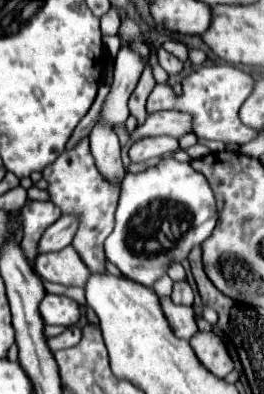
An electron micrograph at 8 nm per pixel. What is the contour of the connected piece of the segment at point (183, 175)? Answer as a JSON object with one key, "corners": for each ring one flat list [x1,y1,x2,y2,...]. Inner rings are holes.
{"corners":[[166,157,158,165,148,167,136,175,126,173,126,177,122,181,122,193,120,193,118,209,116,209,116,227,104,243,106,257,122,271,124,277,128,277,136,283,142,283,146,287,152,287,158,279,162,279,168,273,172,263,182,263,184,259,188,259,190,251,196,245,202,245,212,235,216,223,218,223,216,199,214,199,210,185,202,177,202,173,194,171,188,163,178,163,170,157],[156,201,176,201,176,203,186,205,192,213,190,245,182,245,182,255,144,255,144,247,150,247,154,243,154,239,150,239,150,235,140,233,142,223,146,221,144,211],[140,207,142,207,142,217,140,217]]}

